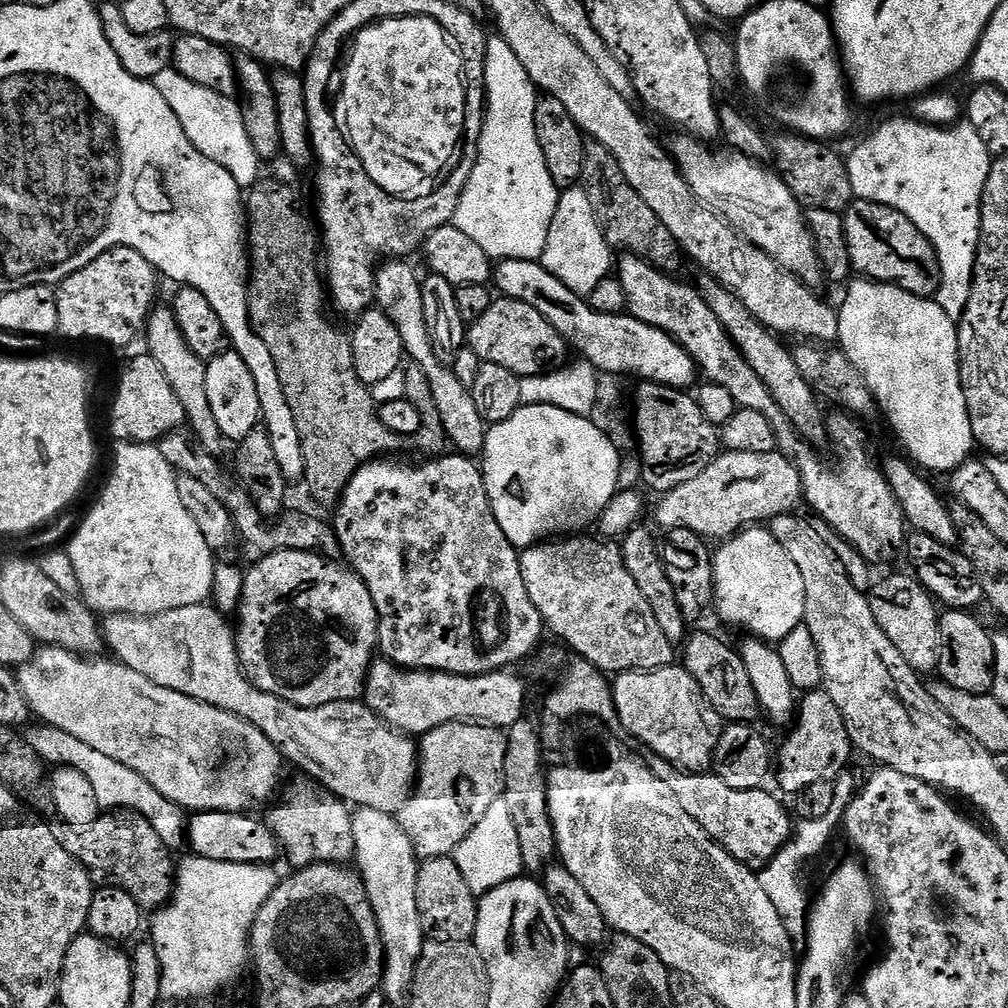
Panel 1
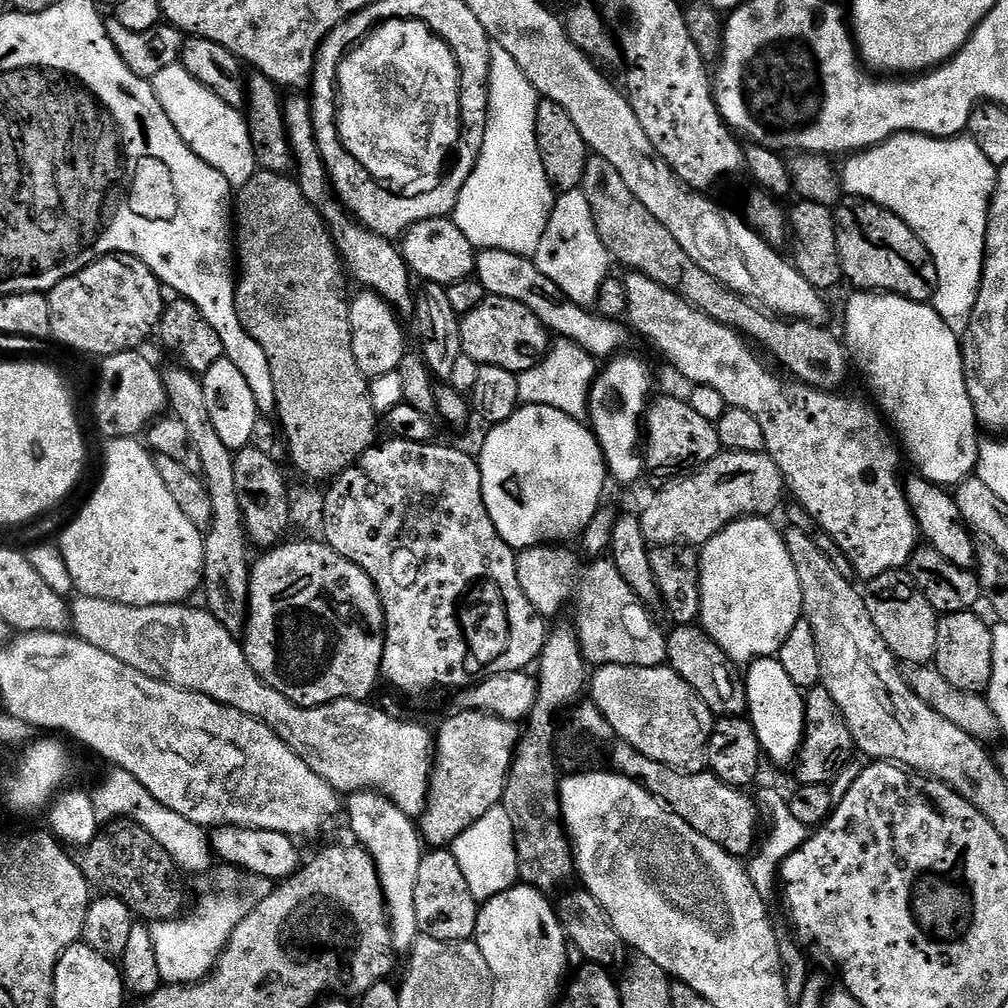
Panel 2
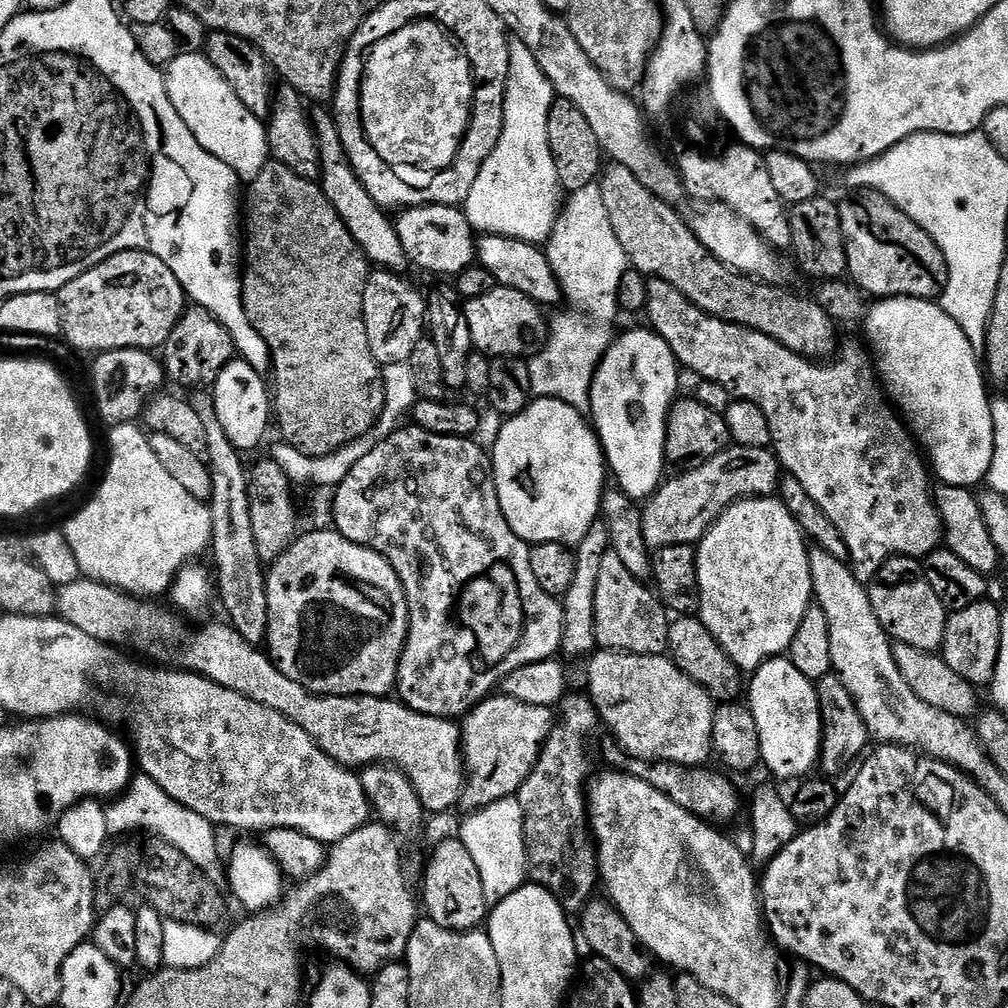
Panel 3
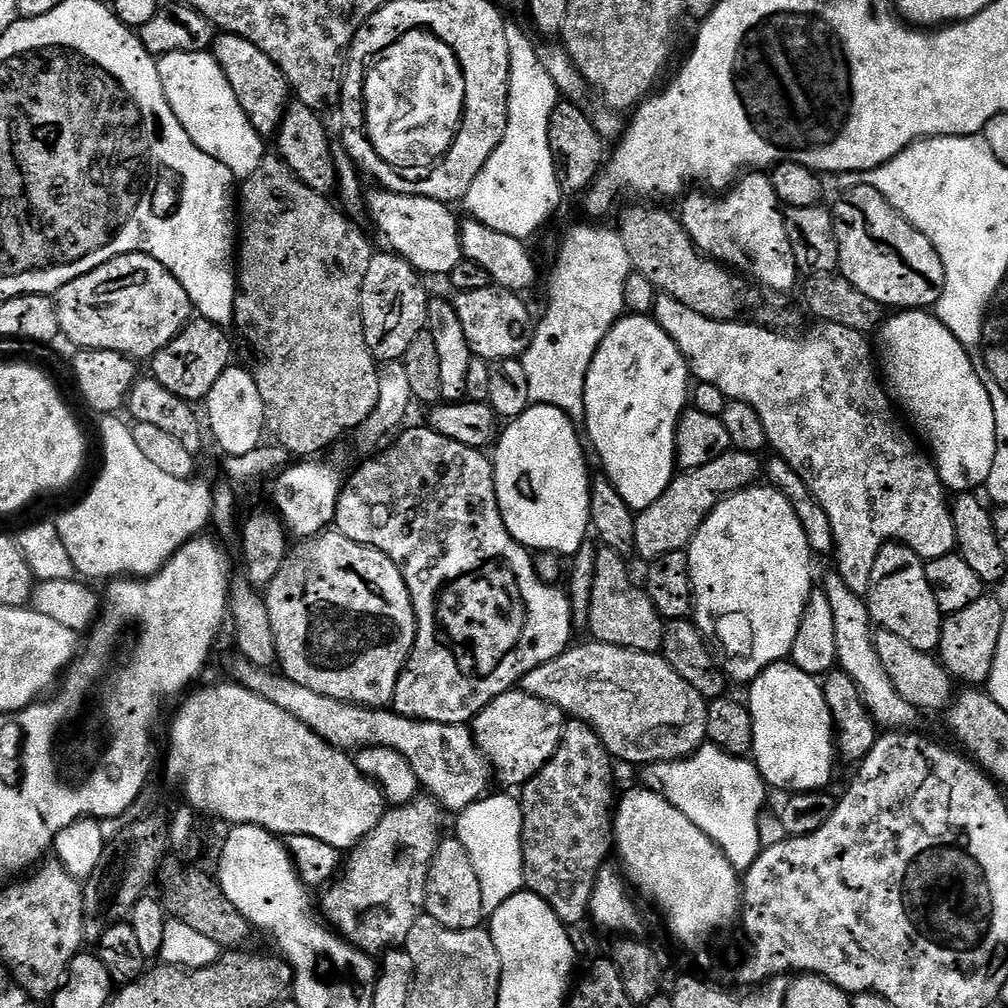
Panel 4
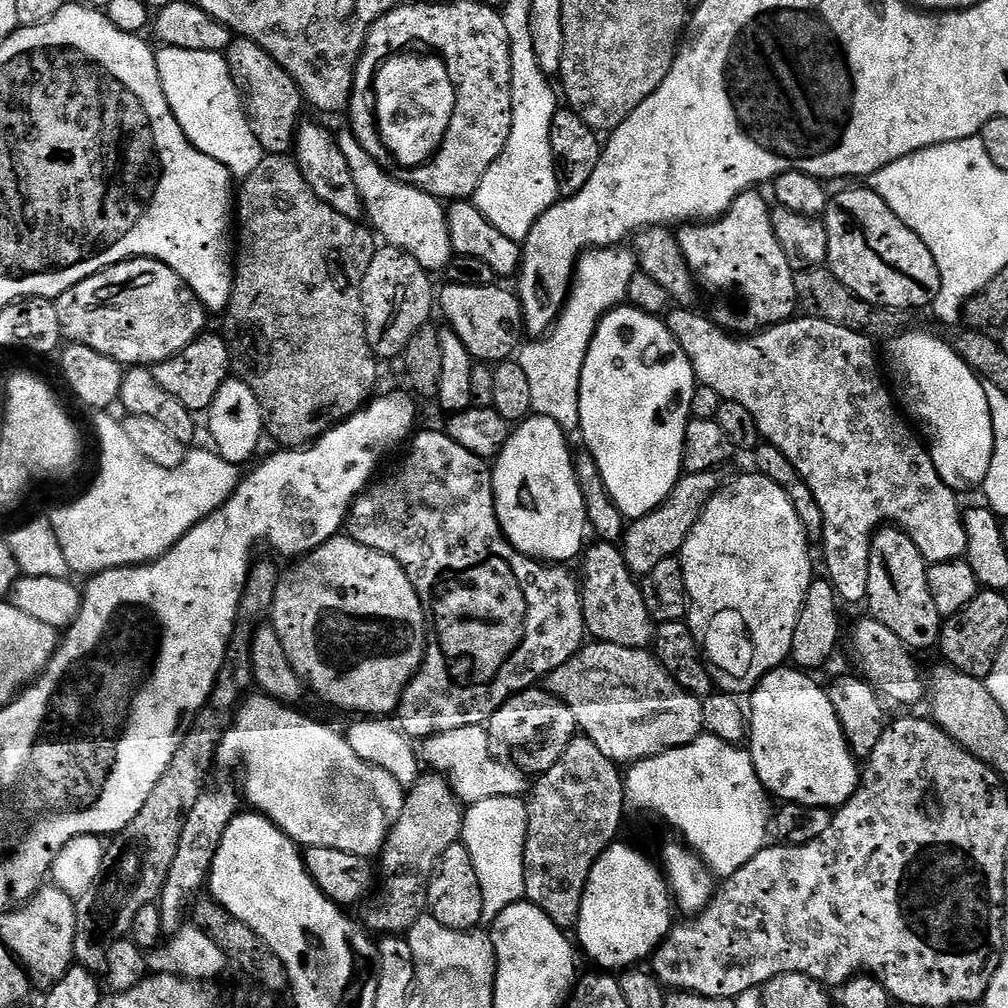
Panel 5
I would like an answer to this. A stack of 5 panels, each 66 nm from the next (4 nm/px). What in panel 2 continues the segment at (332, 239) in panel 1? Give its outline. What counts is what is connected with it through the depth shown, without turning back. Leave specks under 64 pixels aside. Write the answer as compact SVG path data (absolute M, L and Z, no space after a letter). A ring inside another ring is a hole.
M335 123L315 125L316 138L323 148L323 159L328 165L330 171L330 180L334 185L334 192L339 195L346 205L355 208L355 215L365 227L377 232L380 236L389 238L403 237L409 228L415 226L418 222L429 220L435 216L451 217L456 210L456 203L462 194L462 186L470 178L474 170L476 160L480 156L482 141L485 139L485 129L478 126L470 126L463 129L462 143L458 148L458 155L451 165L447 174L441 175L435 181L436 184L429 190L428 196L395 196L392 192L387 192L379 179L373 178L368 169L349 149L346 147ZM460 152L460 157L459 156ZM352 156L353 157L352 157ZM356 159L356 160L355 160ZM449 175L449 176L448 176Z

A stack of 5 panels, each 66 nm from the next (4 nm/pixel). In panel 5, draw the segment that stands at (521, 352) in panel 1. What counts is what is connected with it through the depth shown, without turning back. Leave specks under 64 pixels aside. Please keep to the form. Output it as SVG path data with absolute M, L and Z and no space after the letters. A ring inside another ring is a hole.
M445 283L443 287L438 292L439 315L441 312L448 319L445 320L447 327L458 334L458 338L462 338L462 346L470 350L473 361L503 362L521 347L526 336L524 312L520 308L520 297L515 291L507 292L496 284L458 286Z

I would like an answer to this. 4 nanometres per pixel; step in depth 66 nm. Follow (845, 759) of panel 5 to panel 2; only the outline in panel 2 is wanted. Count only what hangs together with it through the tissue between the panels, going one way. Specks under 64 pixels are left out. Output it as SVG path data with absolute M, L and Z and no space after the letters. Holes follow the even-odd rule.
M778 658L753 660L746 668L748 685L747 715L756 728L758 740L765 757L776 764L791 765L799 757L804 743L806 725L806 696L793 682Z

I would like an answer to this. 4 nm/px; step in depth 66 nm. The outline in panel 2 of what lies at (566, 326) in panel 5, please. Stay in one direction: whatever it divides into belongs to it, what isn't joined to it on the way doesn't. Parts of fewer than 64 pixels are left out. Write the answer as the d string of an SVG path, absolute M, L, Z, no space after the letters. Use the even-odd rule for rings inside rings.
M583 187L557 195L552 217L548 220L534 259L542 272L560 285L564 295L575 304L592 306L599 301L603 286L610 279L611 272L608 271L614 265L614 257L600 235L592 198ZM560 338L557 341L557 344L555 341L549 347L543 358L536 361L535 366L519 373L518 390L521 405L554 406L565 412L567 416L584 418L588 412L588 404L590 412L590 405L594 400L594 385L598 375L597 357L573 340Z

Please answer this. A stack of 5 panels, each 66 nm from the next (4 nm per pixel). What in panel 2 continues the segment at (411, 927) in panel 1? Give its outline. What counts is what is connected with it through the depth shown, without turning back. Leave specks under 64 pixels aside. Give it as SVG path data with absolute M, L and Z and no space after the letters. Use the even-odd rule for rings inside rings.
M365 790L355 793L351 797L352 810L348 816L352 822L352 832L360 836L359 843L364 845L371 853L372 859L376 862L376 869L380 874L380 884L384 887L384 898L386 907L393 917L400 920L416 920L416 883L418 882L418 866L422 855L422 832L417 821L405 812L382 792L375 790Z

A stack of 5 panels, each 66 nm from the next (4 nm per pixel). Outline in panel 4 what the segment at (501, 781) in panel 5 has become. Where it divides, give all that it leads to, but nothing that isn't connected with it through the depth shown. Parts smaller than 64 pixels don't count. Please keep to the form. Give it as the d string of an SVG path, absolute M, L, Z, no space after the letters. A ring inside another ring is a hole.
M240 658L237 661L235 683L266 698L266 702L274 702L274 706L282 706L282 710L298 718L298 722L302 722L332 747L341 750L389 748L402 754L402 758L410 762L421 789L431 796L445 813L459 814L489 791L490 765L472 739L469 725L410 720L405 716L399 716L394 710L377 710L363 708L361 704L344 704L340 700L314 694L314 690L298 686L298 682L289 680L287 676L254 666L246 659Z

